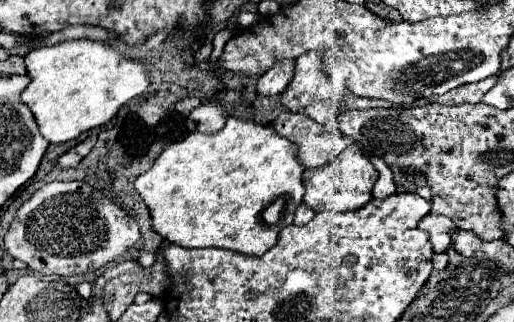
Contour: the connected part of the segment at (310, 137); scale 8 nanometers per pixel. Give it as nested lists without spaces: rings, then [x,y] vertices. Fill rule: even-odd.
[[[282,112],[272,126],[286,136],[288,140],[296,142],[300,152],[298,160],[306,168],[324,166],[336,160],[342,150],[346,148],[346,140],[342,136],[334,136],[322,128],[322,124],[314,122],[310,116],[302,112]]]

